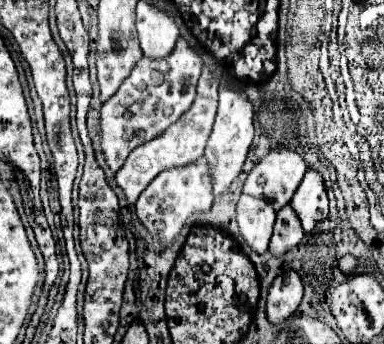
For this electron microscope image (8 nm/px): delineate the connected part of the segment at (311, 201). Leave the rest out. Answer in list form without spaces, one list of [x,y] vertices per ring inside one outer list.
[[[308,170],[302,184],[298,186],[290,206],[294,208],[298,220],[302,222],[302,228],[306,234],[310,234],[318,222],[326,220],[328,216],[328,198],[326,188],[318,172]]]

